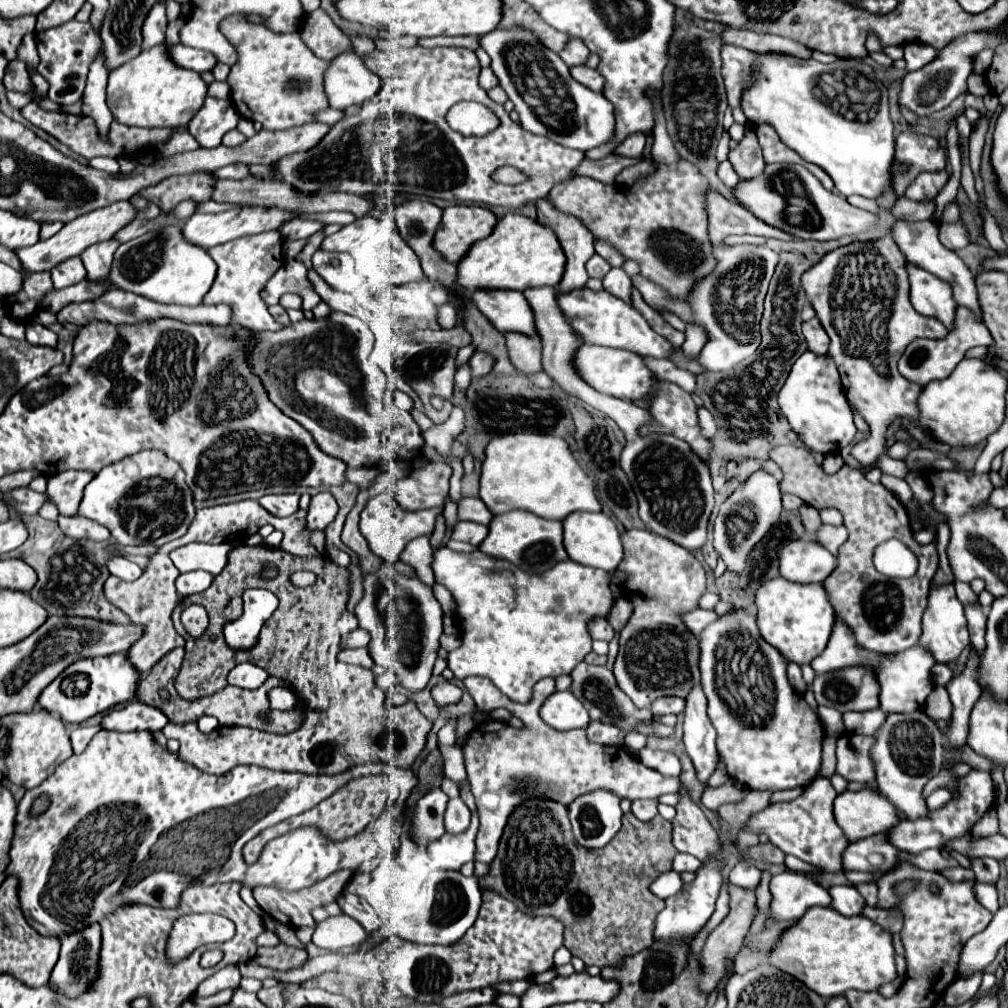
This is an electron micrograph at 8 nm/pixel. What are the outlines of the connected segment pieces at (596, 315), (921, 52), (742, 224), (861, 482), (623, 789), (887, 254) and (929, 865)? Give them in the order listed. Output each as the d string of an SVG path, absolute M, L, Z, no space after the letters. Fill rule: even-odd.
M585 287L585 289L579 289L579 291L571 291L569 295L559 295L557 299L559 299L561 311L565 311L565 317L569 317L571 325L583 337L585 343L605 345L605 347L615 347L615 349L627 349L627 351L633 351L641 357L651 355L651 357L659 357L659 359L671 359L679 369L685 369L685 371L693 373L695 377L699 377L701 373L707 371L699 363L697 357L685 355L681 347L673 347L665 337L657 335L635 307L625 305L621 299L613 297L607 291L595 293L595 291Z
M909 43L909 45L905 45L907 71L921 69L921 67L927 65L929 61L933 61L933 57L937 57L937 49L929 47L929 45L917 45L917 43Z
M709 191L707 193L707 211L709 211L709 237L715 247L725 247L725 237L733 235L764 235L784 241L794 237L781 229L765 225L761 219L753 217L751 211L743 209L737 203L725 201L725 197Z
M795 445L773 447L769 457L781 467L785 475L785 479L781 481L783 493L793 493L807 505L831 503L813 507L837 507L843 513L843 525L849 531L849 539L839 547L839 563L835 571L825 579L825 587L831 605L835 607L837 615L841 615L853 629L857 643L875 653L897 653L917 645L921 637L921 615L927 607L929 583L939 563L935 543L919 545L913 539L913 531L909 527L909 513L901 505L901 501L897 501L897 497L881 483L867 481L861 469L853 469L845 463L837 473L827 475L821 465L815 463L809 449ZM893 537L903 541L919 559L919 571L909 579L891 579L887 575L881 575L873 565L873 549Z
M467 677L465 679L465 687L471 693L471 697L475 699L479 709L497 709L497 707L505 707L507 711L511 711L515 717L519 717L525 723L525 729L513 729L507 723L499 723L493 719L485 719L481 725L477 725L471 733L469 733L469 741L463 747L463 755L465 755L465 767L467 767L467 775L471 781L471 789L477 801L477 811L479 811L479 833L477 833L477 861L483 863L491 863L495 853L498 851L499 837L503 833L503 827L507 823L507 817L511 815L511 811L515 809L515 805L519 805L525 797L553 797L555 801L561 801L563 805L569 805L573 799L577 799L583 793L589 793L593 789L613 789L613 793L617 793L621 799L647 799L647 797L659 797L663 793L675 793L681 785L679 777L663 777L661 773L645 767L643 763L635 761L623 747L605 747L605 745L595 745L585 737L585 729L571 729L571 731L555 731L553 727L549 727L541 717L539 710L543 702L555 693L555 679L545 677L539 683L535 683L533 687L533 695L527 703L517 703L509 697L505 697L505 693L497 691L497 687L485 679L485 677Z
M889 233L879 239L879 241L869 241L869 243L851 243L845 247L839 247L831 253L827 253L809 273L803 277L805 291L809 293L809 301L817 311L817 317L821 319L821 325L825 327L827 335L831 337L831 347L829 355L837 363L837 369L841 373L841 383L847 395L847 401L855 413L859 413L871 427L871 433L865 440L852 446L851 455L863 465L877 465L883 473L905 479L909 469L903 461L891 459L887 451L883 451L885 445L885 429L895 417L913 417L917 409L913 409L913 401L917 401L917 393L921 391L921 385L913 385L901 377L897 371L897 361L901 353L905 351L905 345L917 337L927 337L927 339L943 339L949 331L947 327L935 319L935 317L925 317L917 313L909 301L909 281L907 281L907 271L905 271L905 255L897 249L895 241L889 237Z
M925 849L919 855L909 855L909 853L901 853L899 859L903 861L911 861L913 865L921 867L921 869L929 869L929 871L943 871L947 867L959 866L958 862L952 858L941 857L939 849Z

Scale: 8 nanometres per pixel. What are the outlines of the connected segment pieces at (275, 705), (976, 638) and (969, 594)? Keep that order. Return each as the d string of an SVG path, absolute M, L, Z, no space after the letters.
M277 687L269 692L270 706L273 709L289 710L295 707L297 699L294 693L287 688Z
M979 603L964 606L967 627L970 634L970 642L979 654L985 651L985 631L987 617L984 617L982 607Z
M955 581L955 591L957 591L957 597L961 603L971 603L971 601L977 601L977 595L971 591L969 583L963 583L963 581Z

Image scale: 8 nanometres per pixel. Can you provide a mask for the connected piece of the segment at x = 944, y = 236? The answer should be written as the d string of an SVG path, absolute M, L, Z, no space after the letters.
M963 219L953 221L953 223L943 223L939 225L939 241L948 249L963 249L971 243L969 239L969 229L965 227Z

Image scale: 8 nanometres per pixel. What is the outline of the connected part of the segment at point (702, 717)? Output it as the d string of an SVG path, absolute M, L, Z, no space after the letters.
M697 685L697 689L693 689L693 693L689 693L687 697L683 727L685 727L683 743L687 755L695 765L697 779L707 787L707 781L717 765L717 747L715 747L715 727L707 717L707 701L701 685Z

